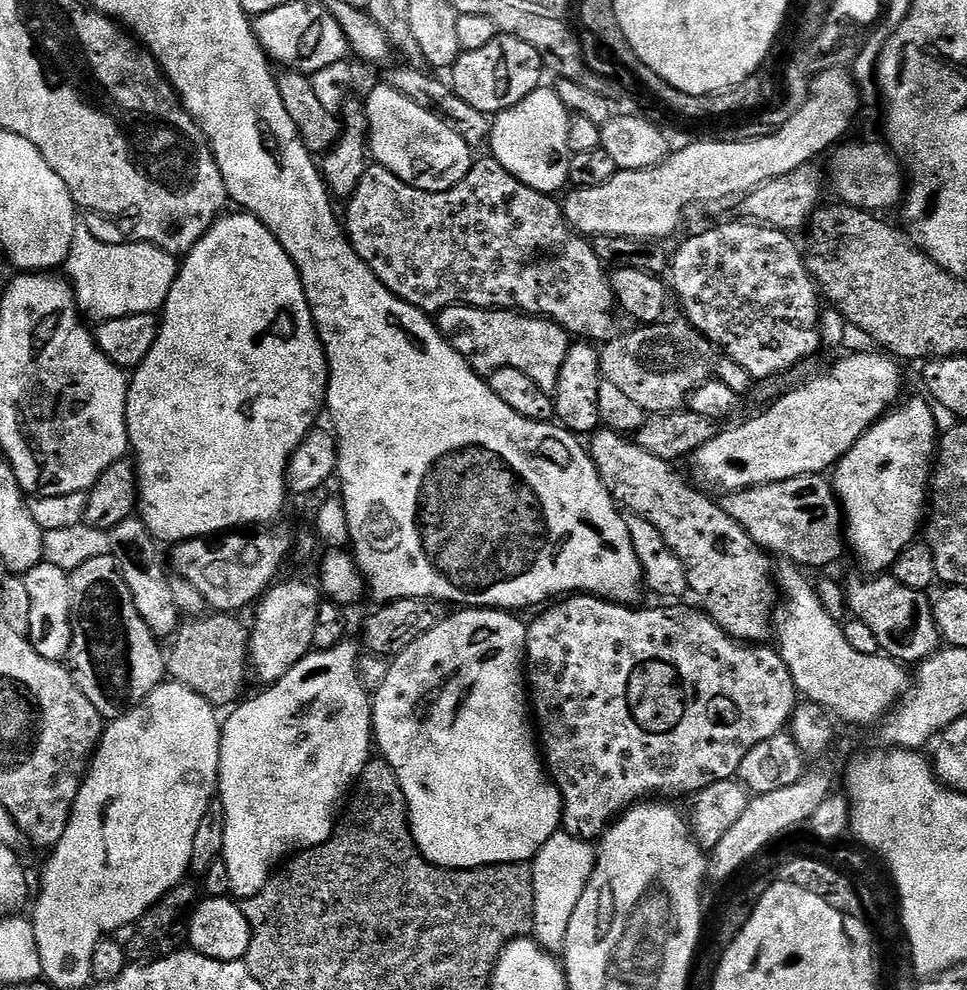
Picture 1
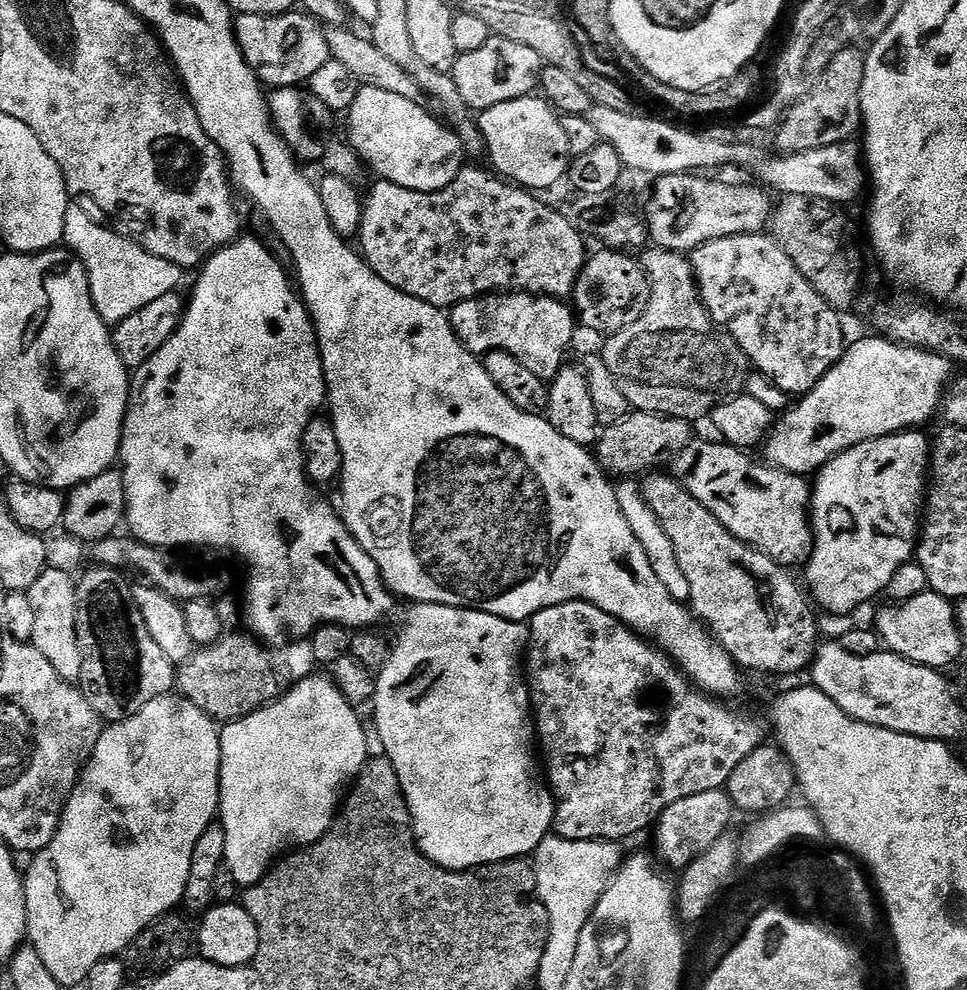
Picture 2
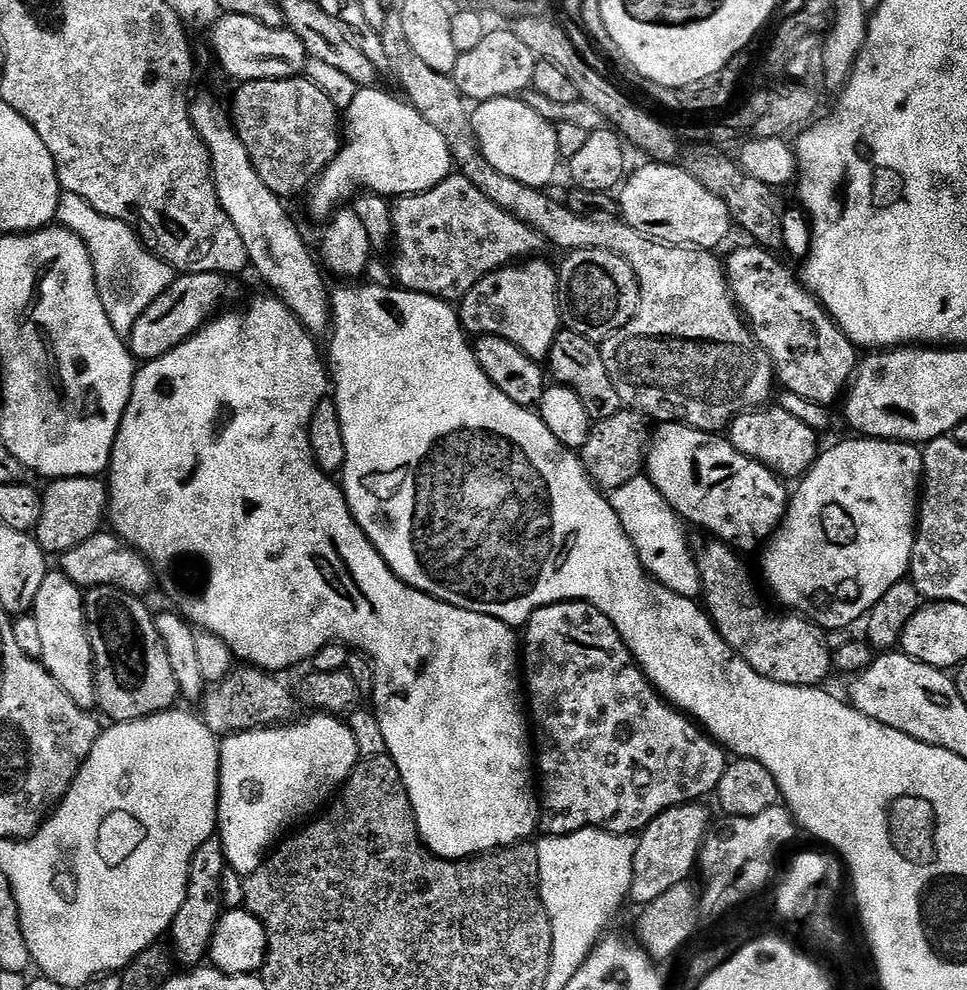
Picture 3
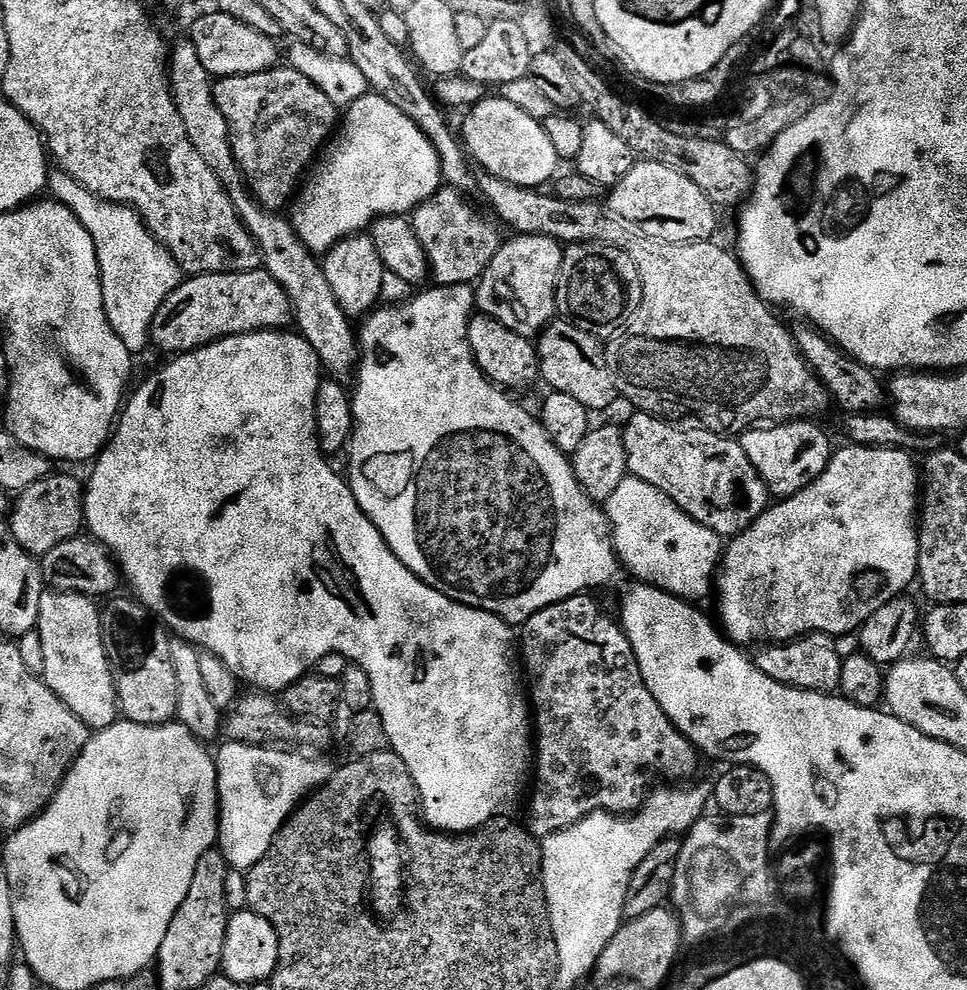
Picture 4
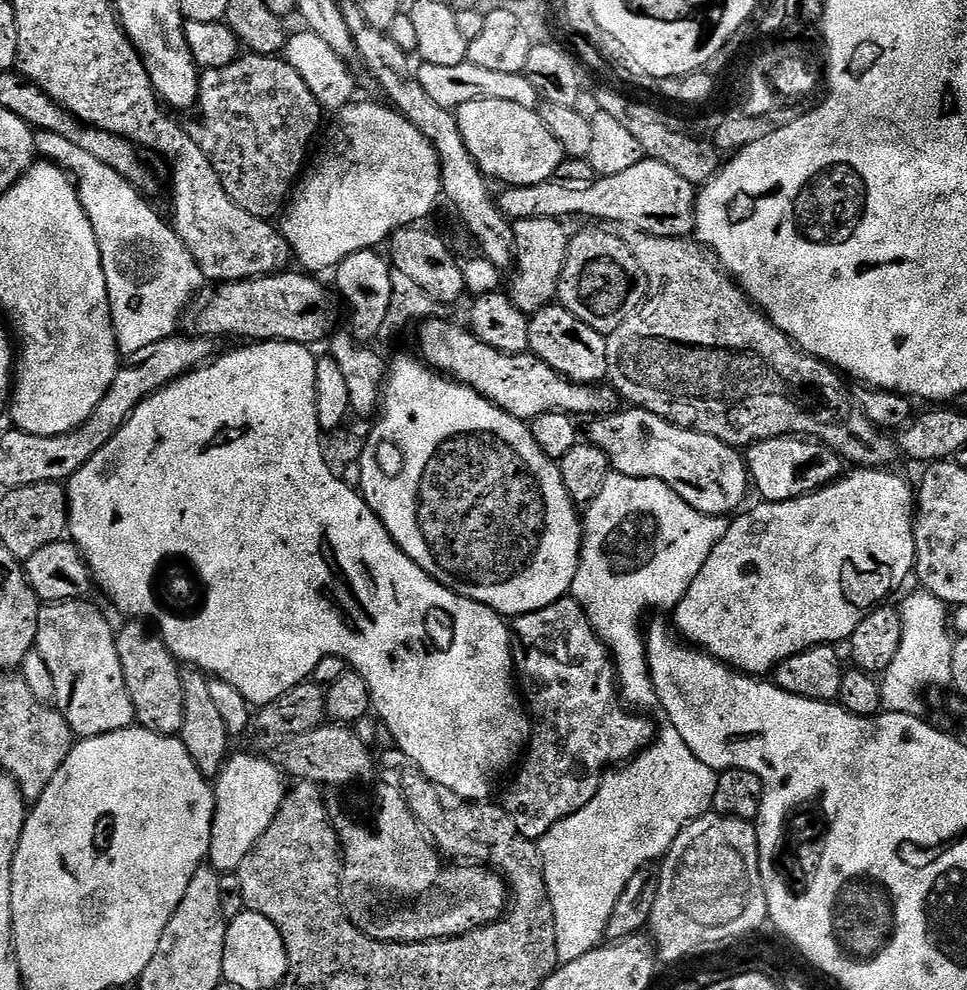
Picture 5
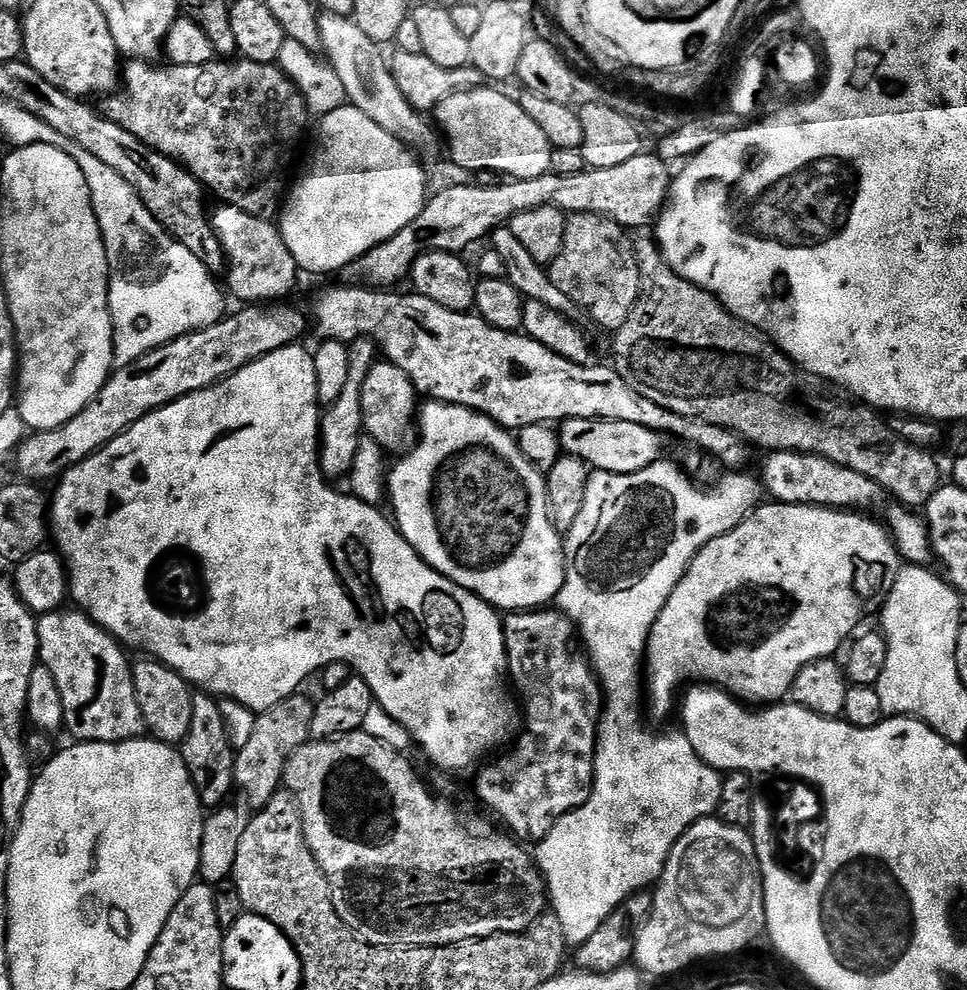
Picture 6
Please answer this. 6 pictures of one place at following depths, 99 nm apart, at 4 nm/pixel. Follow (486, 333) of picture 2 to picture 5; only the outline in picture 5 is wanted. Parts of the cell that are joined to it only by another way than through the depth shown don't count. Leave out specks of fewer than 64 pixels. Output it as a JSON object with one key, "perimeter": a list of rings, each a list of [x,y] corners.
{"perimeter":[[[530,218],[513,223],[516,263],[511,273],[513,276],[510,295],[514,306],[518,306],[518,310],[531,314],[556,300],[558,282],[566,262],[570,239],[570,232],[567,232],[564,226],[561,221],[550,218]]]}

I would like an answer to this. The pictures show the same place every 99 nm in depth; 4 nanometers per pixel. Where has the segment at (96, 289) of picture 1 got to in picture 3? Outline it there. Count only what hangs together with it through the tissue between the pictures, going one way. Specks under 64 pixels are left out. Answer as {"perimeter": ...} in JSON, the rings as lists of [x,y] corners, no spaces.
{"perimeter":[[[64,192],[58,202],[56,220],[59,227],[68,228],[86,246],[94,266],[94,278],[102,298],[102,306],[106,306],[106,314],[114,326],[114,330],[123,337],[142,318],[144,311],[172,285],[174,269],[161,260],[154,252],[149,252],[144,241],[126,222],[104,216],[94,206],[90,206],[78,194]]]}

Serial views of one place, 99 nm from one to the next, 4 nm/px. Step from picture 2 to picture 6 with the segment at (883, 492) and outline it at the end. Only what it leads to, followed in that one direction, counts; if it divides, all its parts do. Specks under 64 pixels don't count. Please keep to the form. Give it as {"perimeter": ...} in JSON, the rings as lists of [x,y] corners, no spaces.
{"perimeter":[[[761,503],[756,511],[751,512],[738,527],[718,538],[714,538],[697,554],[692,560],[691,566],[686,570],[682,582],[678,582],[674,594],[670,594],[666,606],[658,614],[652,632],[648,636],[648,650],[646,653],[647,711],[651,715],[653,712],[656,716],[670,715],[672,707],[675,704],[677,707],[678,693],[693,682],[703,682],[717,688],[723,688],[724,691],[732,693],[737,700],[751,702],[756,706],[767,706],[783,701],[791,693],[792,683],[795,682],[798,674],[806,665],[815,660],[826,660],[835,657],[837,655],[836,651],[840,647],[842,647],[841,649],[845,647],[849,637],[861,627],[861,625],[859,626],[860,619],[863,618],[864,611],[867,608],[876,613],[883,609],[884,601],[887,600],[901,567],[902,557],[900,551],[896,548],[896,543],[892,540],[891,532],[881,521],[879,524],[878,521],[871,520],[868,514],[861,514],[856,510],[815,508],[809,504]]]}

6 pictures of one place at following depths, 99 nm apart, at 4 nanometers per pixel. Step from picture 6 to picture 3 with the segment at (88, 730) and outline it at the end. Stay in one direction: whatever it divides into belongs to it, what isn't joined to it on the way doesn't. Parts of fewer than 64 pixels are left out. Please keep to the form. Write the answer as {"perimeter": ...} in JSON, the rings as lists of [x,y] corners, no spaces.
{"perimeter":[[[59,570],[49,571],[46,578],[42,578],[42,587],[38,589],[38,598],[34,598],[32,617],[38,622],[42,654],[38,657],[54,682],[74,698],[79,708],[89,710],[97,707],[96,703],[96,675],[92,669],[92,647],[86,630],[84,617],[84,592],[66,574]]]}

